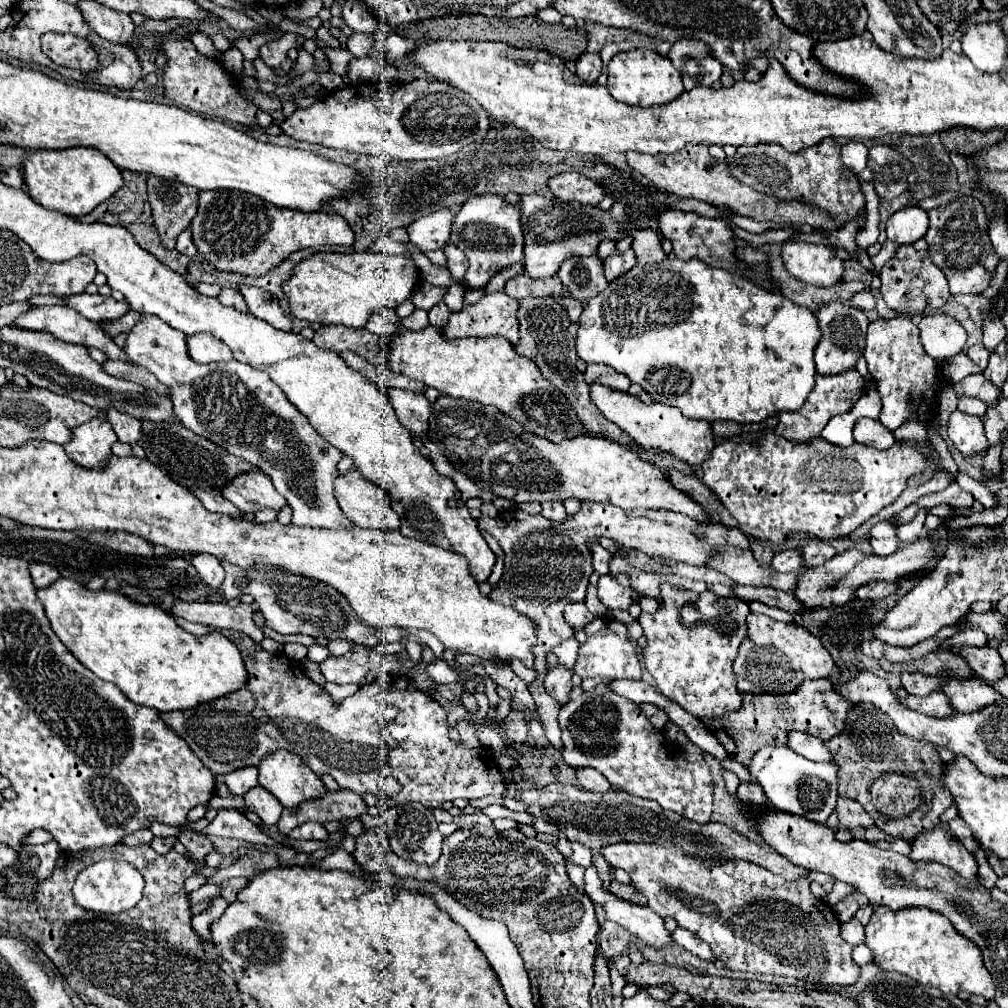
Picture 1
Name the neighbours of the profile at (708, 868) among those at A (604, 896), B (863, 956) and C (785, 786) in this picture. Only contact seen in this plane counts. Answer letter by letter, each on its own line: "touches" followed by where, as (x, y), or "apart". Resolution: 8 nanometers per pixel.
A: touches (654, 911)
B: touches (852, 958)
C: apart

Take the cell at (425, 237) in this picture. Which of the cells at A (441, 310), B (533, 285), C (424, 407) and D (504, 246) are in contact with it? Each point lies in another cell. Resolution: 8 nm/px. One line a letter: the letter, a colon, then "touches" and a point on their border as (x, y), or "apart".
A: apart
B: apart
C: apart
D: touches (451, 225)

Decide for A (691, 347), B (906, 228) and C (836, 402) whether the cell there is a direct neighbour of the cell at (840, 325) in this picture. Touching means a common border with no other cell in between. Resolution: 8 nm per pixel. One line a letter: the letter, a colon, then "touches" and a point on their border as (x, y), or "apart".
A: touches (817, 343)
B: apart
C: touches (837, 373)

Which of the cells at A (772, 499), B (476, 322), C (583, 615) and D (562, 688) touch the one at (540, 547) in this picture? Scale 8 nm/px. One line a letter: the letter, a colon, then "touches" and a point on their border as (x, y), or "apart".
A: touches (743, 533)
B: apart
C: touches (564, 616)
D: touches (548, 691)

